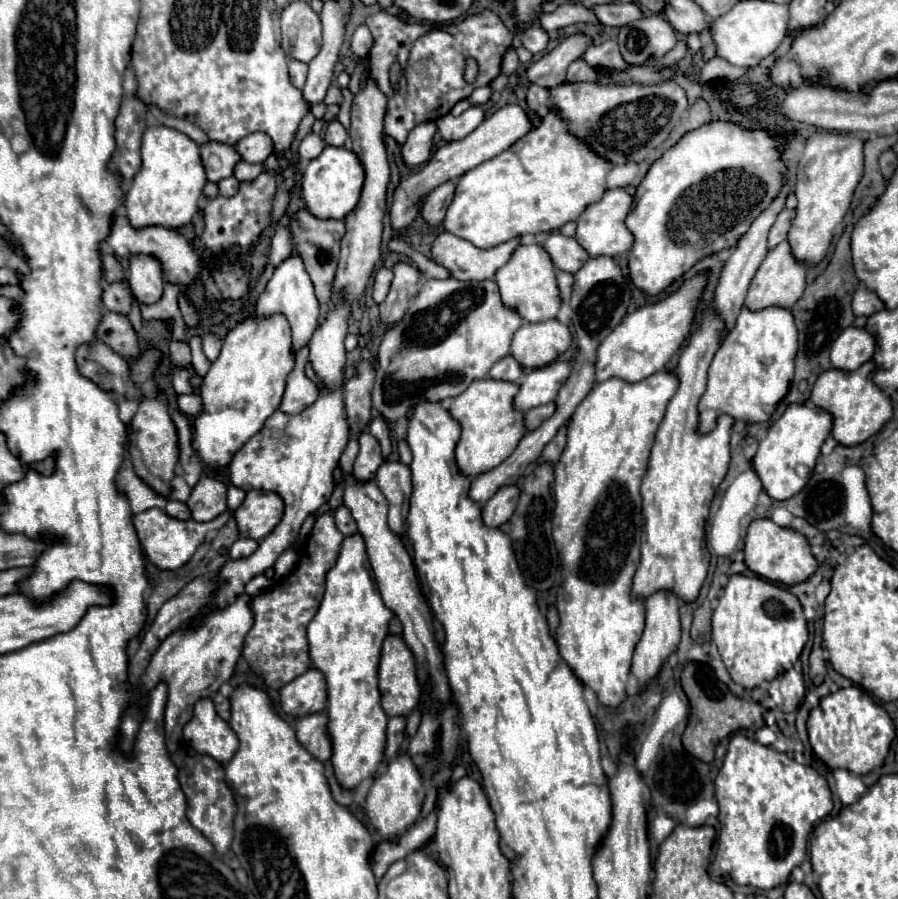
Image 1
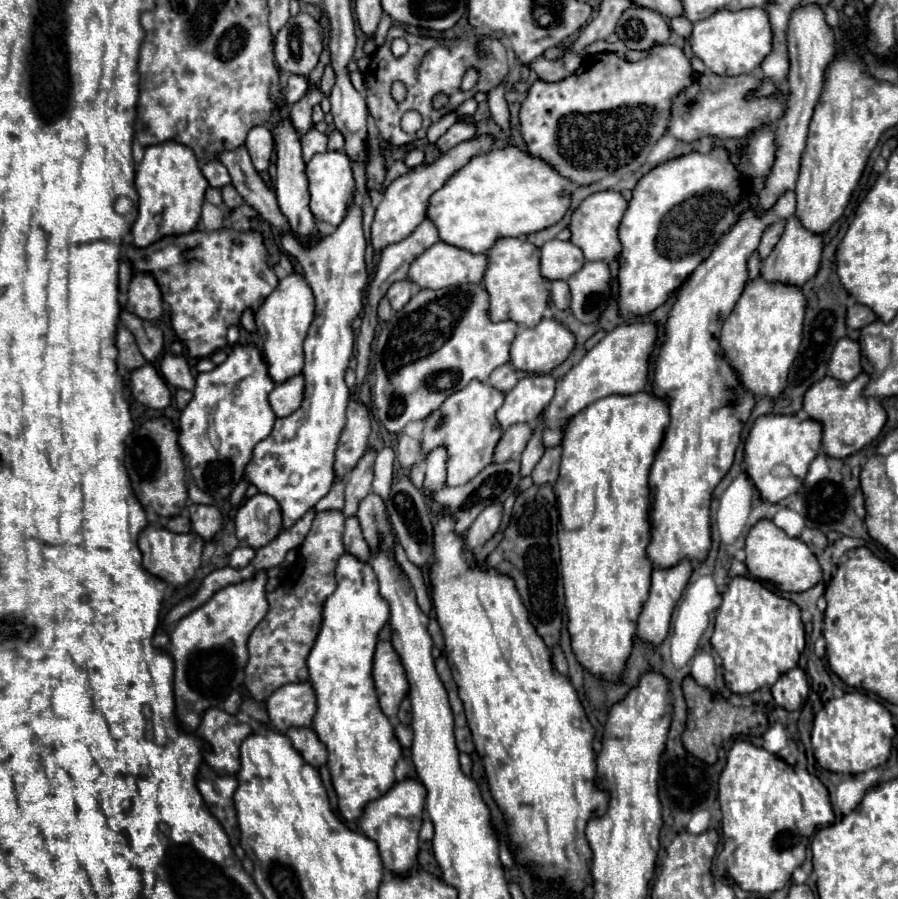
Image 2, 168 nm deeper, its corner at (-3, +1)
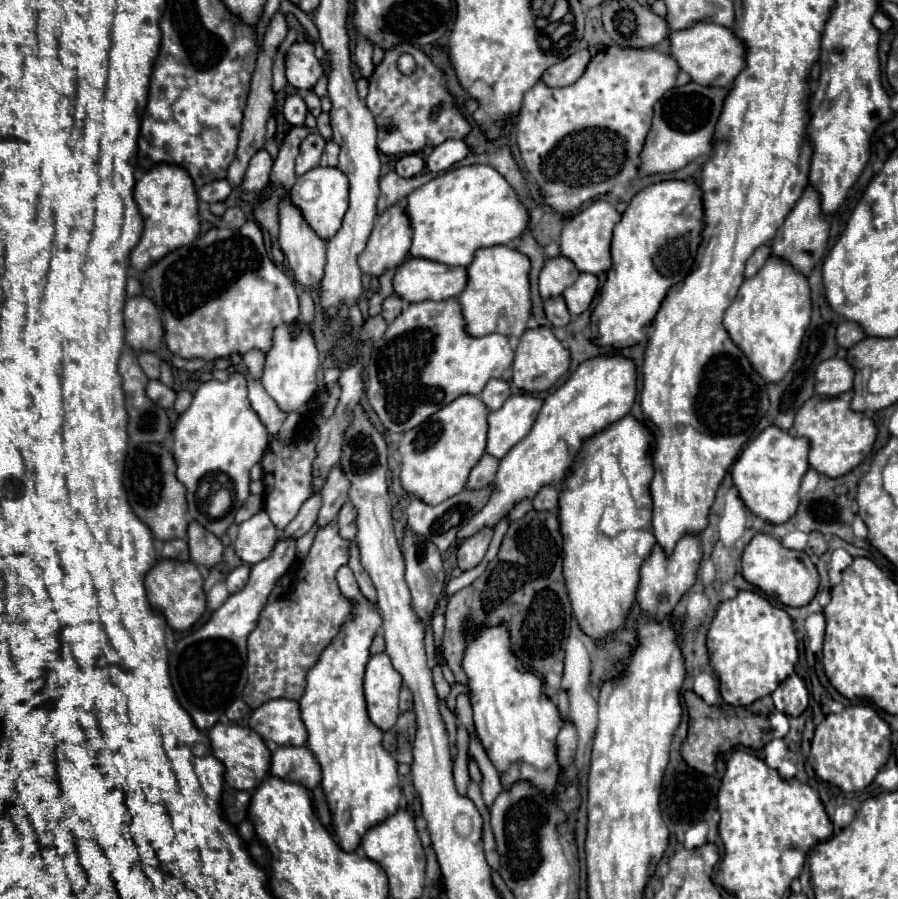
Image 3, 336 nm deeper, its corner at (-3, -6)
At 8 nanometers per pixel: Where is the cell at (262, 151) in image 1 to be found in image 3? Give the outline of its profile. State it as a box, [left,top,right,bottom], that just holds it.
[240,149,272,193]

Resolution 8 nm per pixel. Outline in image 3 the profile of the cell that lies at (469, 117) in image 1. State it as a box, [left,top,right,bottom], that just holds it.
[426,139,468,173]

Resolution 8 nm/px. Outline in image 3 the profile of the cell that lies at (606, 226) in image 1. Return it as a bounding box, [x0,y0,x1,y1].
[560,201,620,273]

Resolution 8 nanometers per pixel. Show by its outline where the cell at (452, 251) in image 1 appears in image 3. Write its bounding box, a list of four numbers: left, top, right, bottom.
[392,259,464,303]

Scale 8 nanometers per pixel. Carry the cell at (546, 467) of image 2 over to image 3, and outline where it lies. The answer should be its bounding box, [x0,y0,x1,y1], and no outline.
[532,485,558,511]

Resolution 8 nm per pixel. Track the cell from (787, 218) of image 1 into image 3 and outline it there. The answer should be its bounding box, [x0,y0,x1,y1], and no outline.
[744,245,770,279]

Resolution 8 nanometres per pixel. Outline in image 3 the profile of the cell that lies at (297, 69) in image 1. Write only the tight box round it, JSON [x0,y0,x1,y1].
[282,95,308,125]

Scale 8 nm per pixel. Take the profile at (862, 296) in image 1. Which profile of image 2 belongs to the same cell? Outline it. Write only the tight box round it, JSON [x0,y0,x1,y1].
[846,304,876,328]

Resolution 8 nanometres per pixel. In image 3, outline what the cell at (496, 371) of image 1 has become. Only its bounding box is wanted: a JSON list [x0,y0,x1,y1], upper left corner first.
[480,379,510,411]

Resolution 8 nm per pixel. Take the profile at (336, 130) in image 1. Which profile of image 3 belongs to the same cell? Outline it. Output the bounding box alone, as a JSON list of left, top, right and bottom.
[320,141,340,167]

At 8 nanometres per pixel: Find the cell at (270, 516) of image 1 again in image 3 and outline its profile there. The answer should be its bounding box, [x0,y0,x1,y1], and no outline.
[234,511,278,565]

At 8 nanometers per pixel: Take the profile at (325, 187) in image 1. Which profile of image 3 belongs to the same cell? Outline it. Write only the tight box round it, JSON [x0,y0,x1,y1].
[290,167,348,241]

